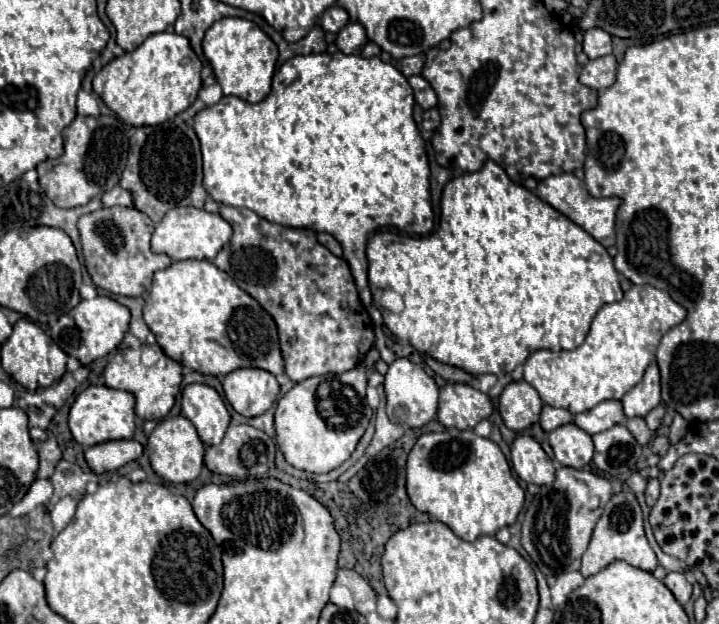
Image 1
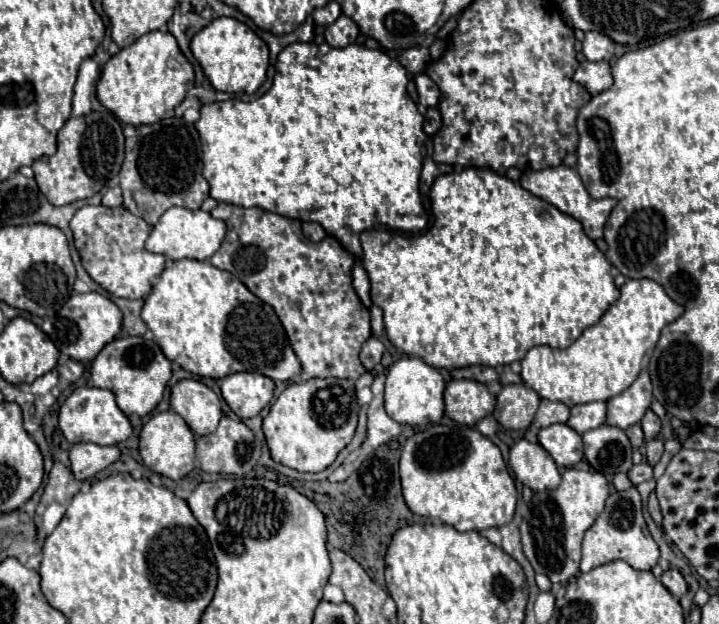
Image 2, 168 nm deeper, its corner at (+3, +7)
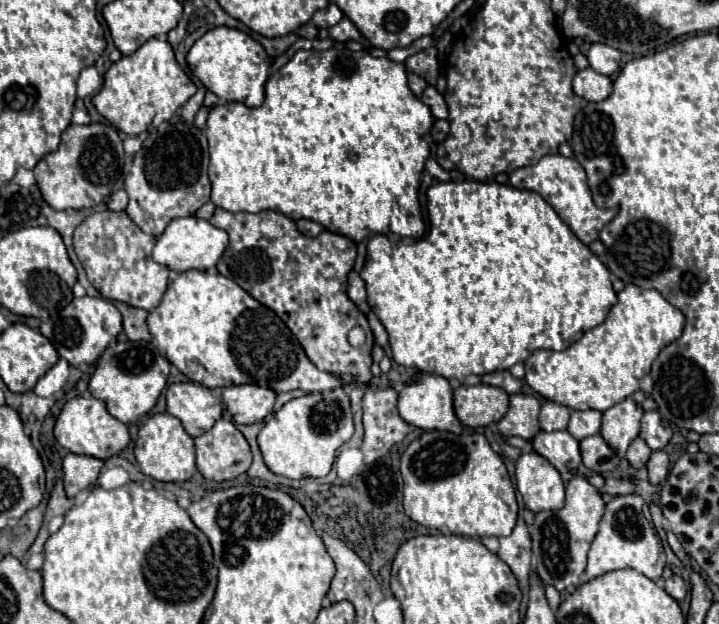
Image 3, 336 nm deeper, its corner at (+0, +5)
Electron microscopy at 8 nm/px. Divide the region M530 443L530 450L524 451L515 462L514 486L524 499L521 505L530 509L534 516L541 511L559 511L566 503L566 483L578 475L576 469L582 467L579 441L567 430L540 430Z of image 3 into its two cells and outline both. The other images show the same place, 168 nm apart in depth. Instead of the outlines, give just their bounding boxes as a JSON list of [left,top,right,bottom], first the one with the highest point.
[[530,430,582,482],[515,451,566,516]]

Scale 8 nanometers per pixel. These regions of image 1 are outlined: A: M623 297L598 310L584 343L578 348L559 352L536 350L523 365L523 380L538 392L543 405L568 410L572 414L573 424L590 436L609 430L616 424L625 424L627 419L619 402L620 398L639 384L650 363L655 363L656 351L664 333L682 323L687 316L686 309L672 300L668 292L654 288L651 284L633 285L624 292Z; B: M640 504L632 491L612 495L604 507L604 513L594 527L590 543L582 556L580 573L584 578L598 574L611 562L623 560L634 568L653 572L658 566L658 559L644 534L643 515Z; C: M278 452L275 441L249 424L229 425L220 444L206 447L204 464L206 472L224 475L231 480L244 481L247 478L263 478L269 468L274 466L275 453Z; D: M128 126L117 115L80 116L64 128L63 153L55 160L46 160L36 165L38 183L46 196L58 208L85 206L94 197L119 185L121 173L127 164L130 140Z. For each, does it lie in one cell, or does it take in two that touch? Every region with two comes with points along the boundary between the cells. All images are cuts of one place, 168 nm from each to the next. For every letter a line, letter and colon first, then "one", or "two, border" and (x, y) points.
A: two, border (618, 401), (616, 399), (605, 399), (590, 409), (572, 416)
B: one
C: one
D: one

